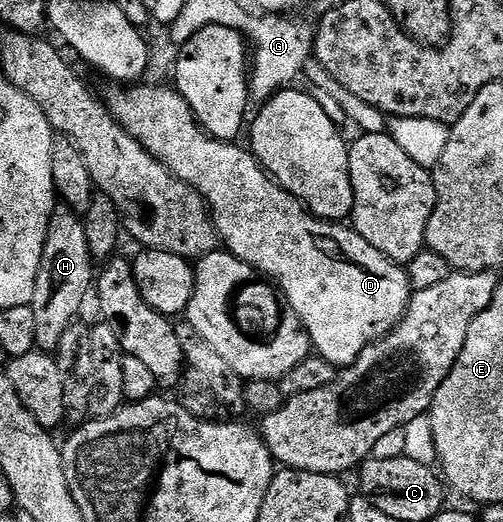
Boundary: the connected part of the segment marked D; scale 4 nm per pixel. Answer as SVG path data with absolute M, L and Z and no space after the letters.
M125 84L113 88L107 97L111 116L155 160L159 160L183 184L195 188L209 207L209 217L217 229L224 249L239 260L251 264L272 281L282 299L295 312L309 334L312 349L336 368L352 364L365 346L382 338L405 314L411 297L409 275L398 263L392 262L379 248L371 248L363 236L345 224L316 218L299 199L277 185L244 145L221 141L206 134L184 96L165 84Z

